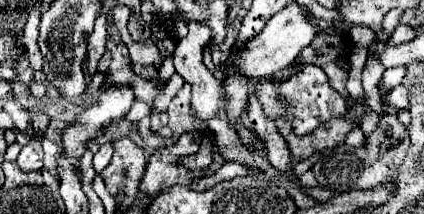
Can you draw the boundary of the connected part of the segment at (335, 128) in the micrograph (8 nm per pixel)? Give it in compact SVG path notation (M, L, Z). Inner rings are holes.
M275 120L279 126L279 134L287 140L287 146L291 150L291 156L299 160L299 152L303 152L303 160L307 160L315 152L323 152L327 148L335 148L345 144L345 136L357 126L349 120L327 120L327 124L321 124L315 132L307 136L295 136L291 132L291 124L287 120Z

